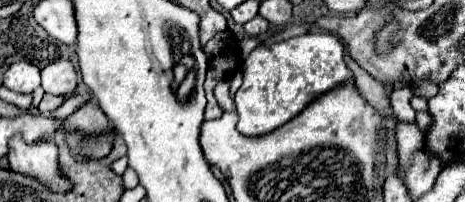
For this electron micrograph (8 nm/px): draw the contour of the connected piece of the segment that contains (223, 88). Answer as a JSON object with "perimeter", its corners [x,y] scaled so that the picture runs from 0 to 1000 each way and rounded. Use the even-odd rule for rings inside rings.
{"perimeter":[[[473,396],[465,416],[465,436],[460,436],[460,475],[465,475],[465,495],[469,495],[469,515],[473,515],[473,535],[482,554],[508,545],[508,515],[503,515],[503,495],[495,475],[495,396]]]}

